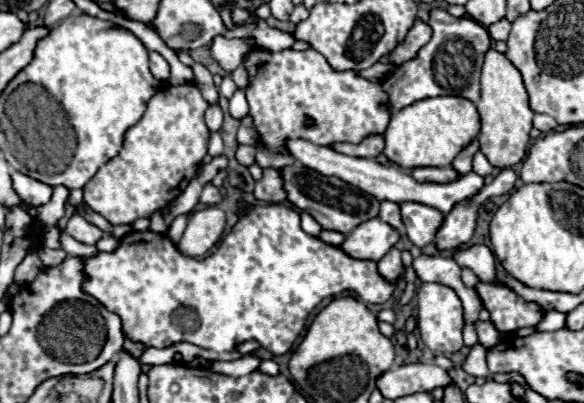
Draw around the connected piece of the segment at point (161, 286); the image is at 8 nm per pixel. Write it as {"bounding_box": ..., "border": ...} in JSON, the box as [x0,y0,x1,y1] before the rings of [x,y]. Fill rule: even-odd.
{"bounding_box":[82,205,394,355],"border":[[[254,205],[222,239],[220,247],[204,259],[182,255],[168,235],[130,231],[112,253],[98,251],[94,257],[82,257],[82,263],[82,291],[122,319],[124,337],[156,349],[188,341],[222,353],[236,349],[236,345],[248,339],[256,339],[274,355],[284,355],[304,331],[308,315],[322,299],[348,291],[356,293],[364,303],[386,303],[394,291],[394,285],[376,273],[374,261],[352,259],[340,247],[306,235],[300,227],[300,213],[288,205]]]}

